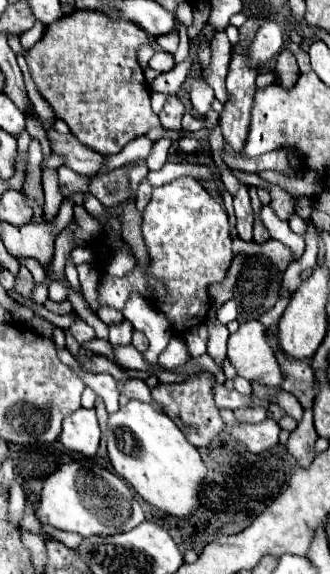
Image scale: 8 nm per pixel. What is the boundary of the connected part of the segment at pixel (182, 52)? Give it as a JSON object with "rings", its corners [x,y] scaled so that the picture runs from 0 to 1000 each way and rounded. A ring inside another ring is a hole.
{"rings":[[[548,42],[542,49],[542,84],[536,84],[536,91],[524,94],[524,105],[530,105],[530,115],[536,111],[548,111],[567,98],[573,98],[573,66],[567,63],[567,45]]]}

